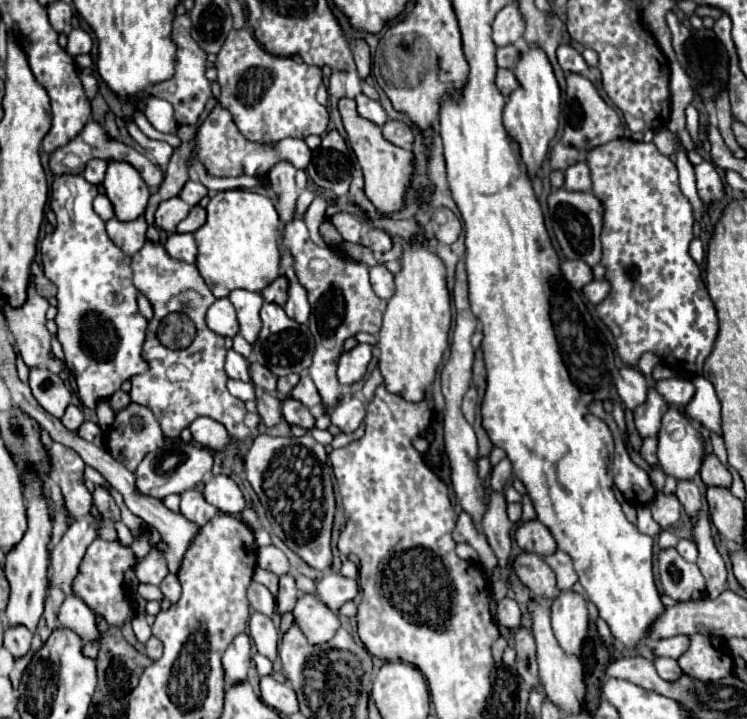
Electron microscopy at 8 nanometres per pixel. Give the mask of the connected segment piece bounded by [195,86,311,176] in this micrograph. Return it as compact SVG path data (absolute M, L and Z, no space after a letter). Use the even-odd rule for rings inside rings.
M213 86L213 88L215 88L217 104L209 112L209 116L203 120L203 124L197 128L197 132L195 132L195 156L205 166L207 174L213 174L213 176L241 176L241 174L265 176L277 164L277 160L291 162L295 168L305 168L309 164L311 150L305 144L305 140L301 140L301 138L283 138L279 142L267 142L267 144L259 144L259 142L247 140L239 132L239 128L235 126L229 110L225 110L219 104L219 90L217 90L217 86Z

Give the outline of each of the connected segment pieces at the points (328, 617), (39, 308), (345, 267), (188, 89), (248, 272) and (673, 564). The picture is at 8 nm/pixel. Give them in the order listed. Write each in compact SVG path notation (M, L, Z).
M301 594L297 598L293 618L311 644L323 644L331 640L339 628L339 616L319 602L315 594Z
M29 286L27 302L21 308L3 306L9 330L19 346L19 352L29 368L47 368L55 374L63 370L63 362L49 360L51 334L47 330L45 312L49 302L35 292L35 286Z
M287 226L285 228L285 244L287 250L295 258L297 278L309 294L311 316L309 330L315 338L315 354L313 364L309 368L309 376L315 382L325 408L331 408L341 396L341 384L337 382L337 362L343 354L343 342L357 332L369 332L373 336L381 330L381 318L387 306L387 300L381 300L371 284L367 266L347 264L345 256L333 248L317 248L311 238L307 226Z
M189 14L177 16L173 20L173 40L177 44L177 54L175 54L174 63L175 73L173 78L169 78L165 82L159 82L159 84L155 84L155 86L149 88L151 96L163 98L163 100L167 100L167 102L173 104L173 108L175 108L175 120L179 124L195 124L197 118L199 118L199 114L203 112L207 100L211 98L211 84L205 78L207 54L197 46L197 42L191 38L189 30L191 30L191 18L189 18Z
M237 188L217 192L211 198L207 204L207 222L195 232L195 242L199 246L197 268L215 298L225 298L237 288L261 292L281 274L277 226L279 216L273 202L259 192Z
M675 548L661 550L657 558L663 592L677 602L705 598L705 578L697 564L687 562Z

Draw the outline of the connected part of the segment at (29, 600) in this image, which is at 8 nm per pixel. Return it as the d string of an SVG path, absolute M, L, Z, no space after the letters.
M33 472L23 474L23 494L27 500L29 528L23 540L7 554L7 562L5 562L5 578L9 580L9 588L11 588L7 618L9 624L23 624L29 626L29 630L35 630L43 614L43 600L47 592L47 546L51 542L51 518L49 518L47 500L43 496L43 482L39 474Z

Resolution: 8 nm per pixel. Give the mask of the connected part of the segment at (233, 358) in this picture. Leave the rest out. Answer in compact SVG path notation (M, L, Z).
M229 350L229 352L227 352L225 372L227 372L229 378L243 380L243 382L251 382L251 376L249 376L249 360L245 360L245 358L243 358L241 354L237 354L235 350Z

